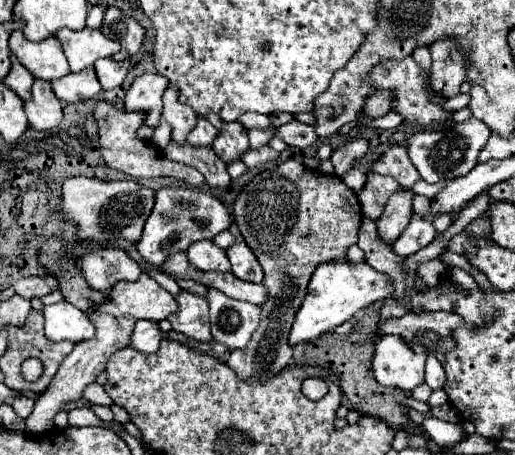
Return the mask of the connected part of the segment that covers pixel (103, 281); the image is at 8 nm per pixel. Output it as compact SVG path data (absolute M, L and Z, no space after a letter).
M119 246L85 252L81 258L81 270L89 286L105 294L109 292L113 282L117 280L133 282L141 274L141 266Z

